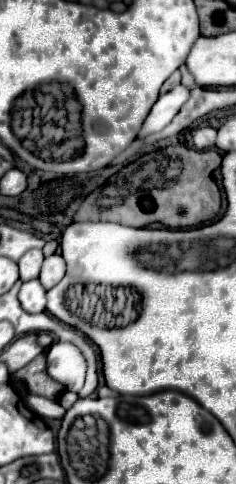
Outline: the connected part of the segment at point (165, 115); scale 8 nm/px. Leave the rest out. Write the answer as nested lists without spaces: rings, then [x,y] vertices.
[[[178,85],[166,95],[160,95],[160,99],[154,103],[150,115],[146,117],[140,129],[140,137],[148,137],[156,131],[162,131],[174,119],[174,115],[180,111],[180,107],[186,103],[188,97],[190,97],[190,89],[184,85]]]

